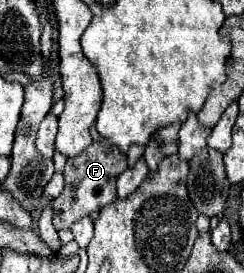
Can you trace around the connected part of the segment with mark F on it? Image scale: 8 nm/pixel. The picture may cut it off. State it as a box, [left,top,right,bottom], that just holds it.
[52,141,128,229]

